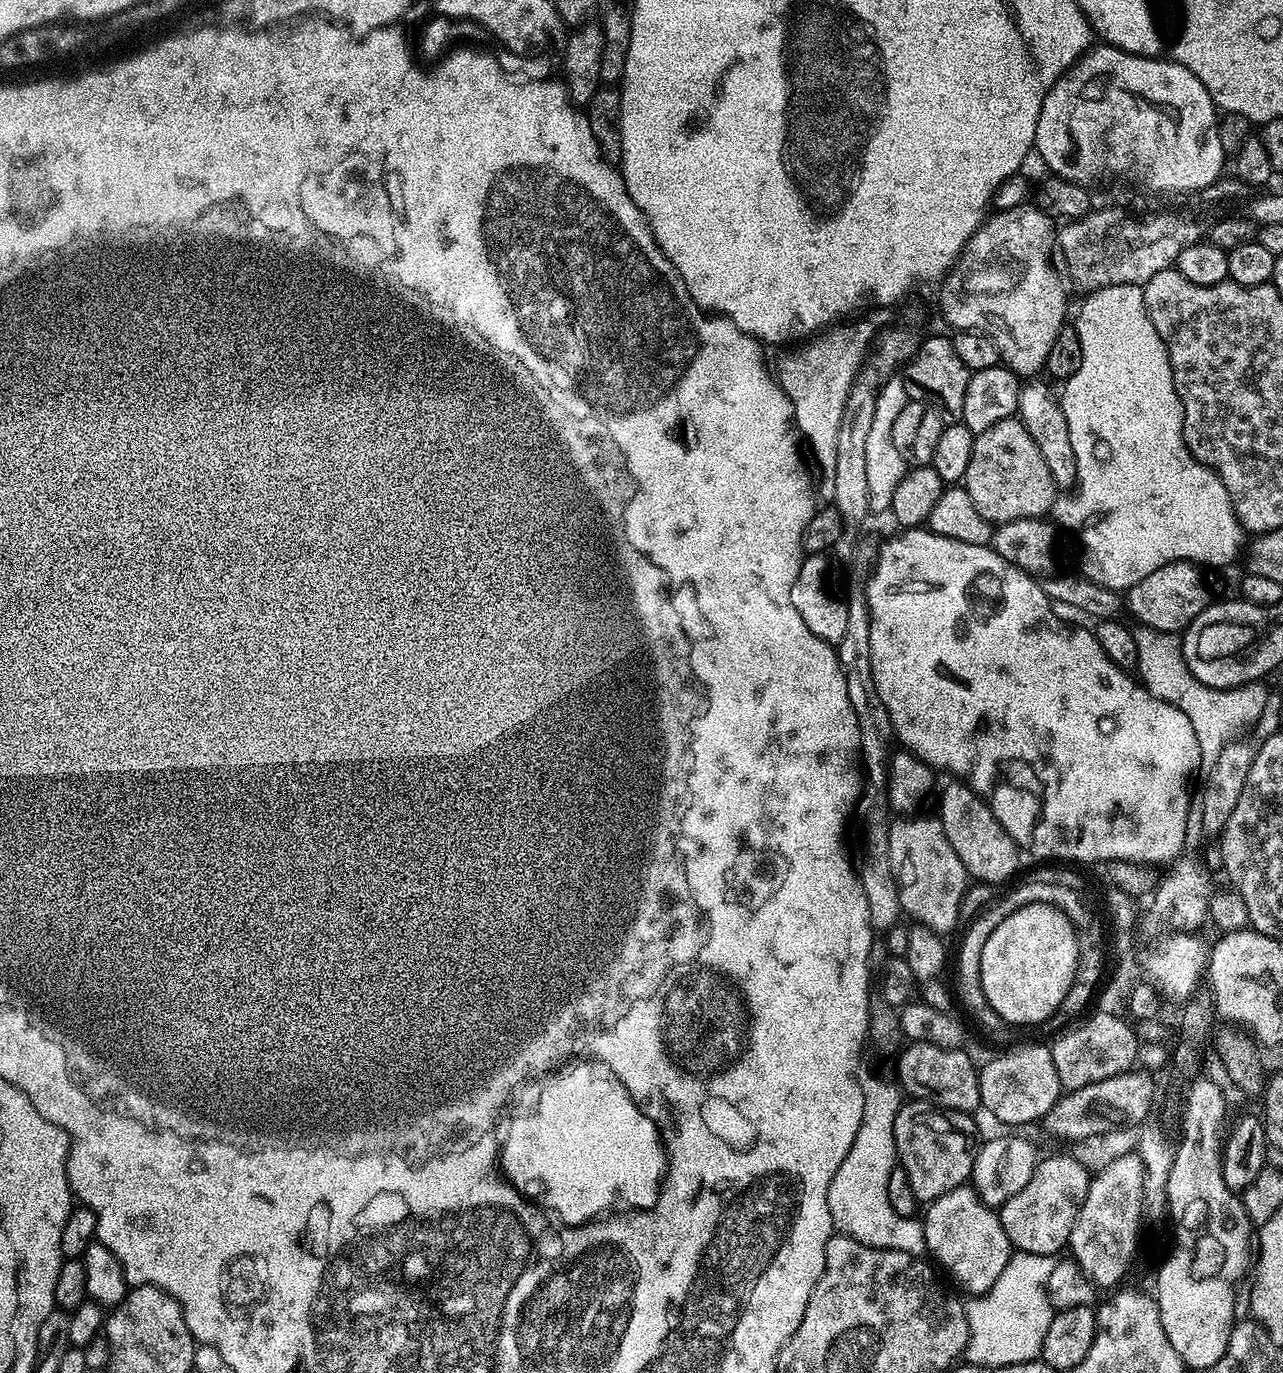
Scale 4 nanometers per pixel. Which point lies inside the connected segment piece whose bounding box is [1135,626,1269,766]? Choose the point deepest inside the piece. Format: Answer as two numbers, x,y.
1216,713

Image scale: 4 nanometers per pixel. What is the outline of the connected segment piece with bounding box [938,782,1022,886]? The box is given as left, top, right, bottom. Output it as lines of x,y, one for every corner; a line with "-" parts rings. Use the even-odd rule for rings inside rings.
952,782
944,788
940,796
938,819
946,830
946,838
954,846
962,866
973,881
998,886
1008,880
1020,868
1021,849
1010,838
1010,834
990,810
990,806
967,782

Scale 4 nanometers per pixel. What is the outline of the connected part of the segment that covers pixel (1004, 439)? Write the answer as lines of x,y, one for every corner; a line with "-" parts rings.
1019,418
997,422
990,430
976,433
974,454
970,454
970,466
966,466
966,474
962,486
974,498
974,506
978,506
978,514
992,521
993,525
1010,522
1012,519
1047,517
1052,504
1058,495
1058,485
1050,474
1050,466
1046,466
1046,458
1042,458
1042,450
1034,446
1034,438
1026,430

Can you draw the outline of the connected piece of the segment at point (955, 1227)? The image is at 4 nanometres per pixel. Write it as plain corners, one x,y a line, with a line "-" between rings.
971,1186
950,1190
942,1194
942,1198
931,1201
927,1208
928,1213
922,1216
927,1255
952,1275
952,1280
958,1287
972,1292
968,1294
973,1297
983,1296
990,1290
990,1286
994,1286
994,1282
998,1282
998,1274
1006,1270
1006,1262
1014,1251
1012,1243
1006,1238
1006,1230
1002,1230
999,1211
993,1205
984,1203

